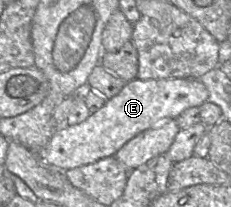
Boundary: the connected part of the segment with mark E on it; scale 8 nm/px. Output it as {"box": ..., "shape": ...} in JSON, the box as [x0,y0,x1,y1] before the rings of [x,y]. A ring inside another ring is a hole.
{"box":[39,79,209,171],"shape":[[[132,79],[85,121],[77,125],[58,127],[48,144],[39,152],[39,157],[56,170],[66,171],[114,156],[123,145],[139,133],[164,120],[176,119],[190,107],[201,106],[208,101],[208,97],[209,91],[199,79]]]}

